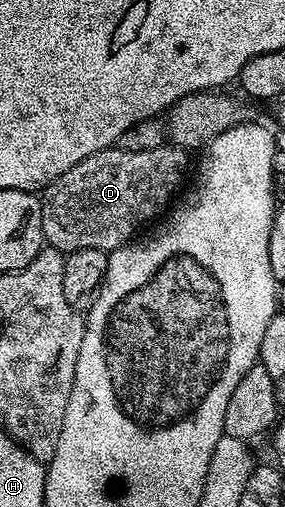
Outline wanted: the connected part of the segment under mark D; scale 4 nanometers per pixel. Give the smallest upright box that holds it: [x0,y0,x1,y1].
[41,142,190,254]

